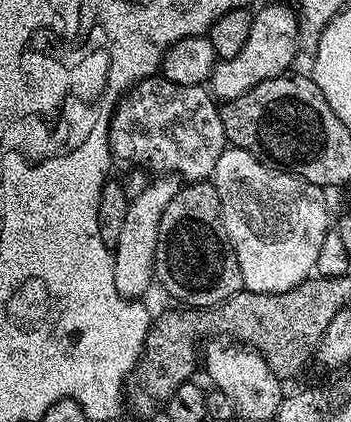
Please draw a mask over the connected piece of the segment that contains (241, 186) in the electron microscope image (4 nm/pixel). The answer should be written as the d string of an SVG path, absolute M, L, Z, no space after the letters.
M232 145L226 146L219 161L215 161L211 182L219 193L221 224L225 226L225 236L239 261L244 290L278 295L287 289L295 289L295 285L314 274L323 237L327 237L331 229L326 192L322 188Z

